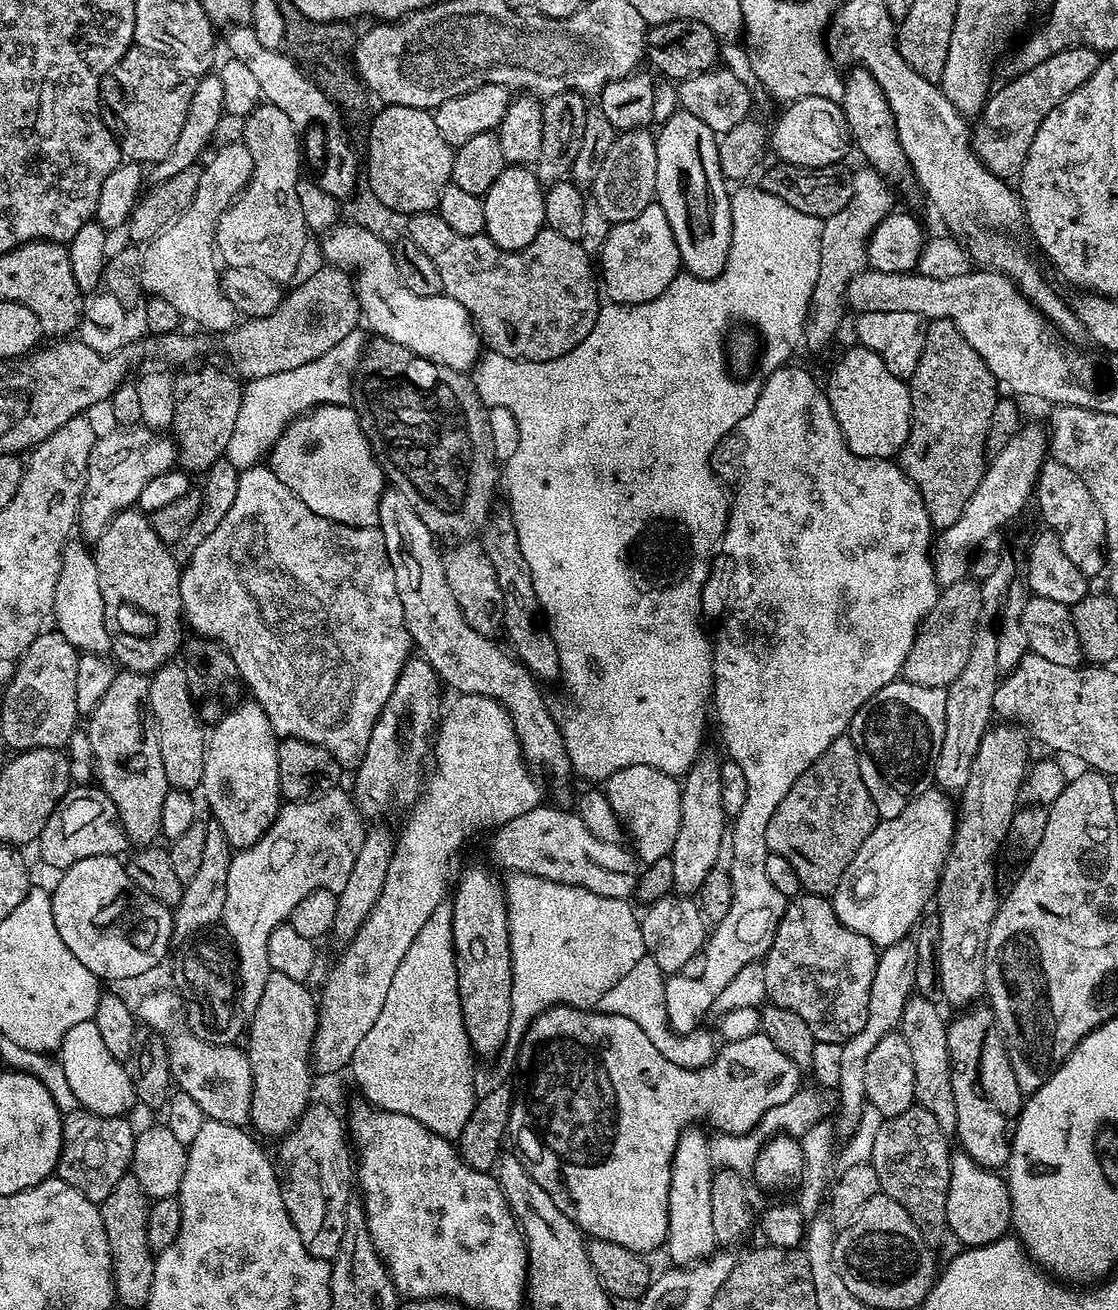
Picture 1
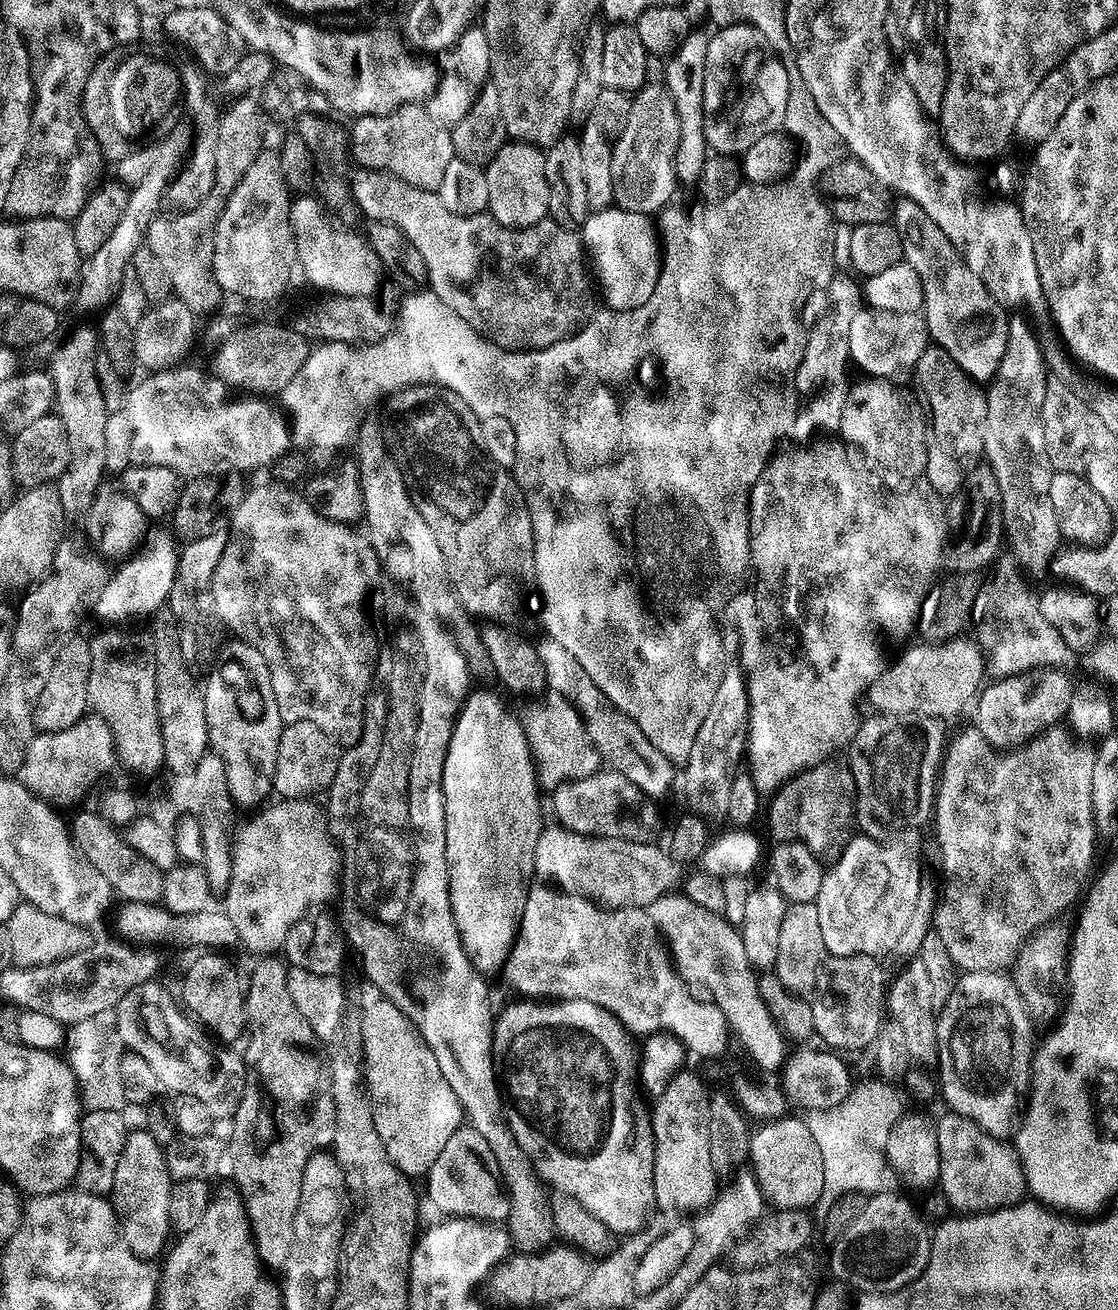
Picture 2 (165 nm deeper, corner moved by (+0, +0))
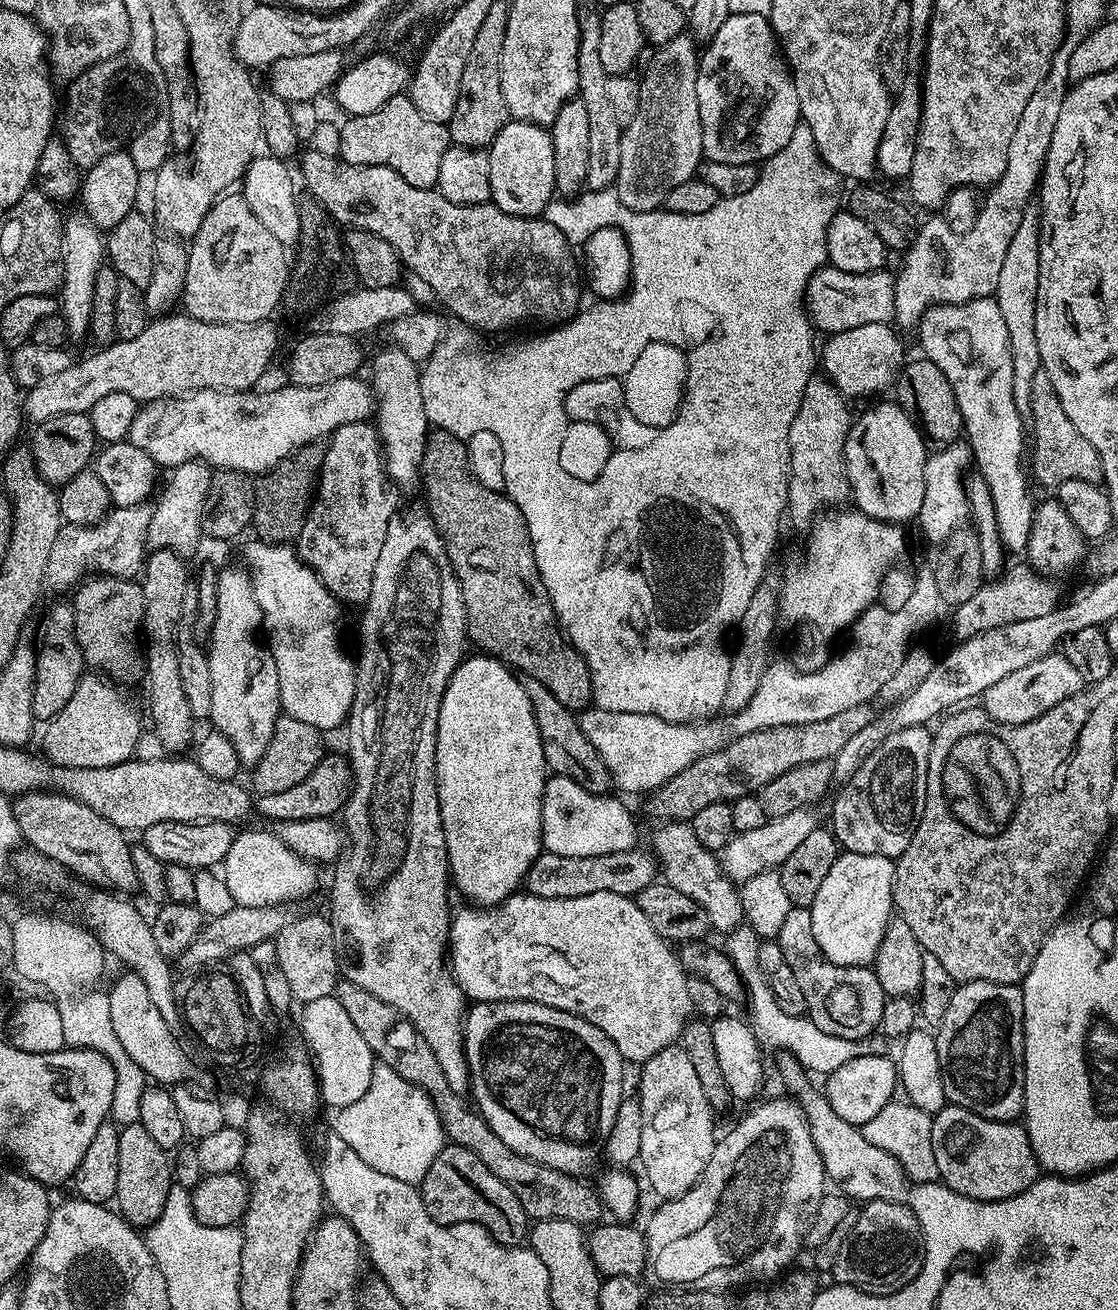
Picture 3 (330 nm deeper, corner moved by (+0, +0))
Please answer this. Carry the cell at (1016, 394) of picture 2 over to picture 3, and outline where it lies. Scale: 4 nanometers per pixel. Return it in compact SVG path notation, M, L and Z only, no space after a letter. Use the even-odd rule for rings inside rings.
M1029 206L1022 214L1022 222L1018 222L1018 230L1014 230L1014 238L1010 238L1010 247L1006 250L1006 258L1002 262L998 286L994 293L998 310L1002 310L1002 318L1006 321L1006 334L1010 338L1010 354L1014 362L1014 402L1022 414L1029 411L1030 385L1034 383L1034 374L1038 374L1041 368L1038 334L1034 334L1038 302L1039 249L1040 213L1035 207Z

